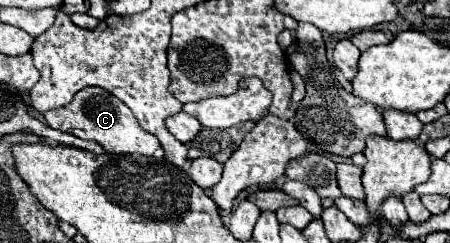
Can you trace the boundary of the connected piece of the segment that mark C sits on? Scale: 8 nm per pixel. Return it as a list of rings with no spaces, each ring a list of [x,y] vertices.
[[[102,88],[80,90],[76,94],[76,98],[72,98],[70,104],[66,104],[62,108],[48,110],[44,114],[44,118],[46,118],[48,126],[52,126],[60,132],[68,132],[68,134],[74,134],[78,138],[98,142],[108,154],[138,152],[138,154],[144,154],[144,156],[152,156],[160,148],[160,142],[152,134],[148,134],[146,130],[140,128],[132,110],[122,100],[118,100],[116,96],[112,96],[110,92],[106,92]]]

